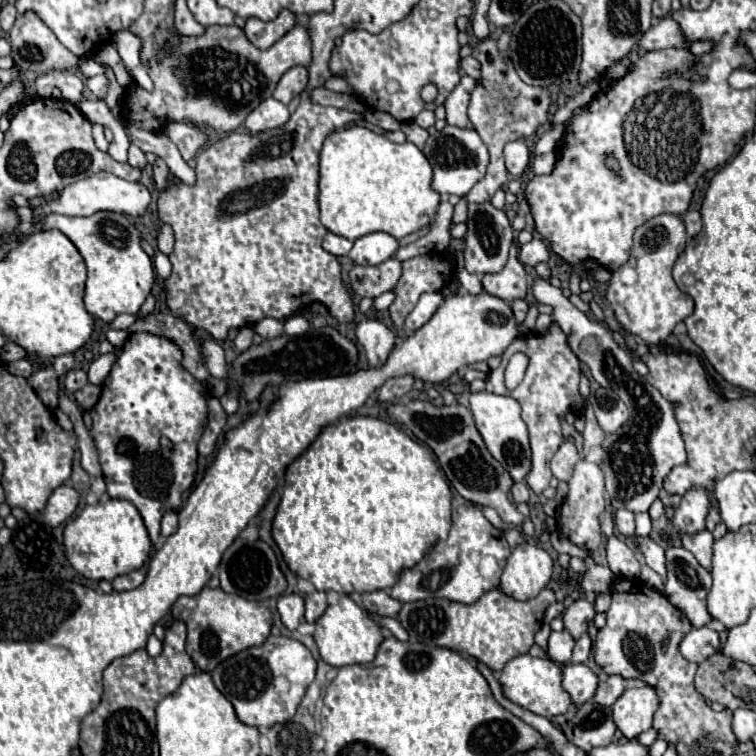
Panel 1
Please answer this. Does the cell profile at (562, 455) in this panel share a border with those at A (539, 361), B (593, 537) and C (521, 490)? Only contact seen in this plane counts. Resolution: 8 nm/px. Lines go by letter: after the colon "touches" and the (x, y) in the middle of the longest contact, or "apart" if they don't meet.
A: touches (552, 458)
B: touches (573, 468)
C: apart

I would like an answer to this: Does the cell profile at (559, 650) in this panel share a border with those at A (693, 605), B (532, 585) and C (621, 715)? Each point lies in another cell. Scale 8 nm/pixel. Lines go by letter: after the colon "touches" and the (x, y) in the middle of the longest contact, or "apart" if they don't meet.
A: apart
B: apart
C: apart

